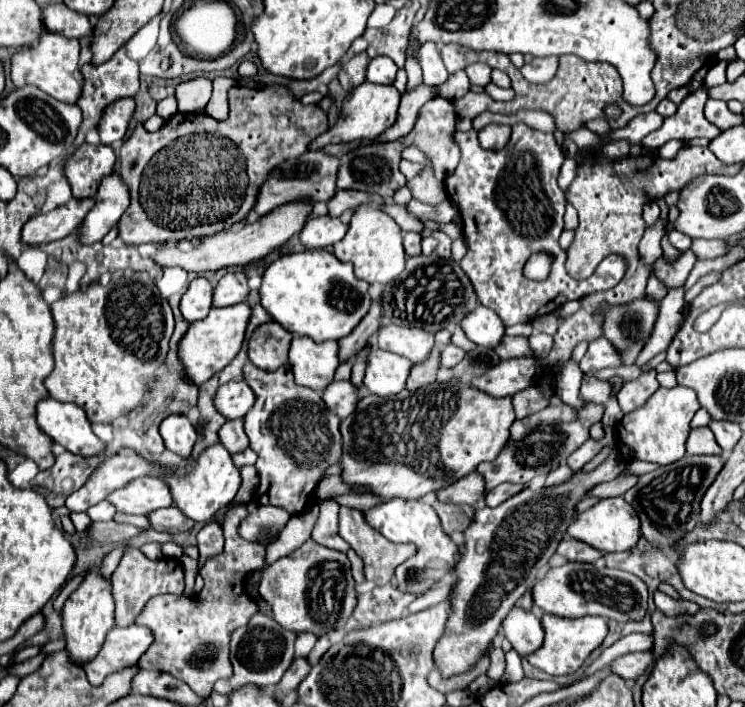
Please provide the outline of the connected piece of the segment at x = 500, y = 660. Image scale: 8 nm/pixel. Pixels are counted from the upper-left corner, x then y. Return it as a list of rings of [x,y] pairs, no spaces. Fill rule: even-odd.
[[[494,647],[494,649],[490,651],[490,669],[488,669],[488,677],[498,681],[498,679],[502,677],[502,673],[504,673],[504,667],[506,667],[506,663],[504,663],[504,651],[502,651],[502,647]]]

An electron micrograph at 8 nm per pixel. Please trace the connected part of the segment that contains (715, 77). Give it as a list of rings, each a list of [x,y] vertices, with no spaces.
[[[718,61],[706,75],[704,83],[706,87],[714,87],[714,85],[722,85],[726,83],[726,67],[728,67],[728,61]]]

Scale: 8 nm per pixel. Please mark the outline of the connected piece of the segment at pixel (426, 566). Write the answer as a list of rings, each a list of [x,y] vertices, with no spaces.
[[[422,499],[386,501],[386,503],[380,503],[380,505],[364,511],[364,517],[366,517],[368,525],[380,531],[392,543],[408,543],[410,541],[418,547],[418,553],[414,557],[410,557],[400,567],[400,571],[396,571],[398,589],[422,595],[428,591],[428,587],[434,581],[444,577],[444,573],[456,565],[458,545],[442,531],[442,525],[440,525],[436,511],[430,505],[426,505]]]

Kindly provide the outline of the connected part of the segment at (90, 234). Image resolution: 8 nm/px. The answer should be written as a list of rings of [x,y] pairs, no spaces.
[[[118,169],[102,179],[94,201],[94,209],[86,215],[78,229],[82,243],[102,241],[102,237],[120,221],[122,213],[130,205],[128,185],[122,181]]]

